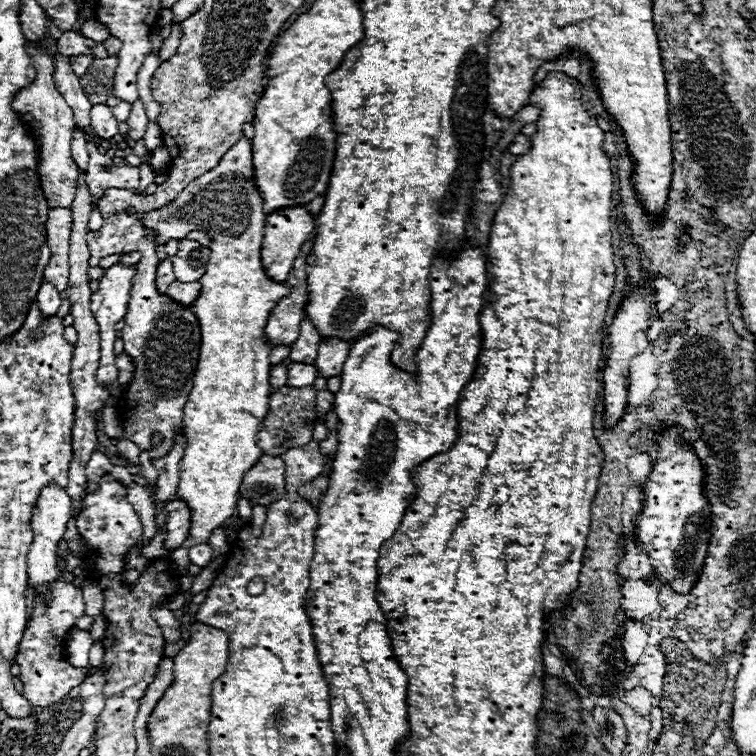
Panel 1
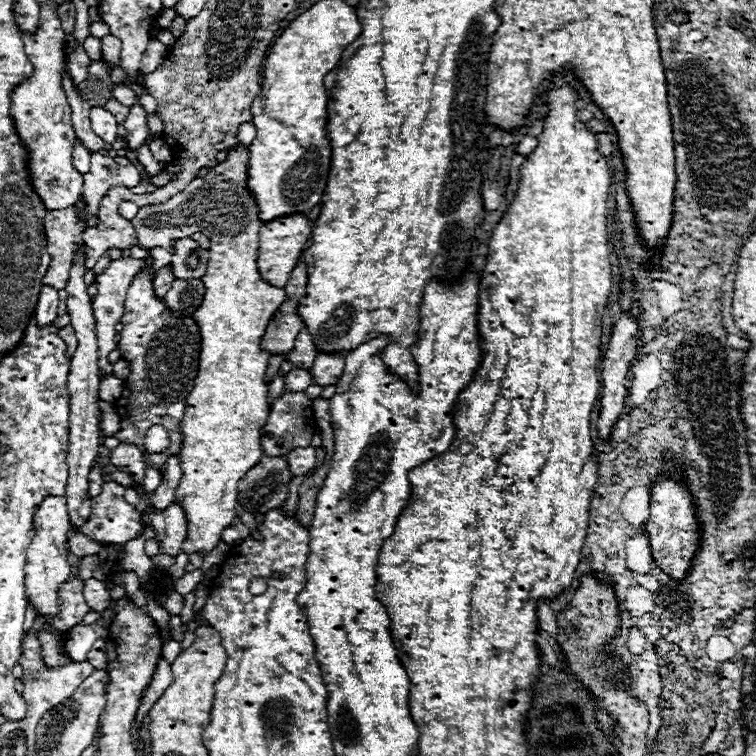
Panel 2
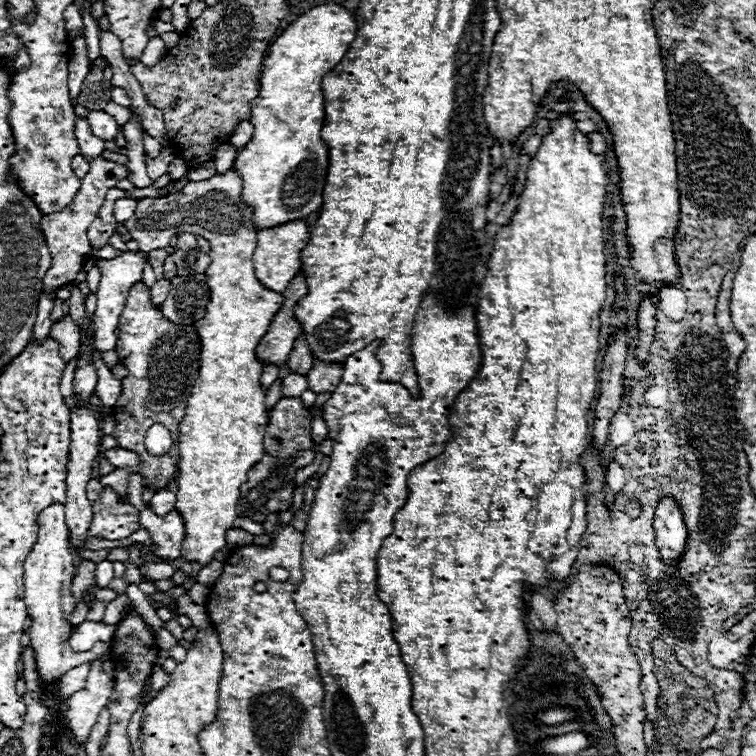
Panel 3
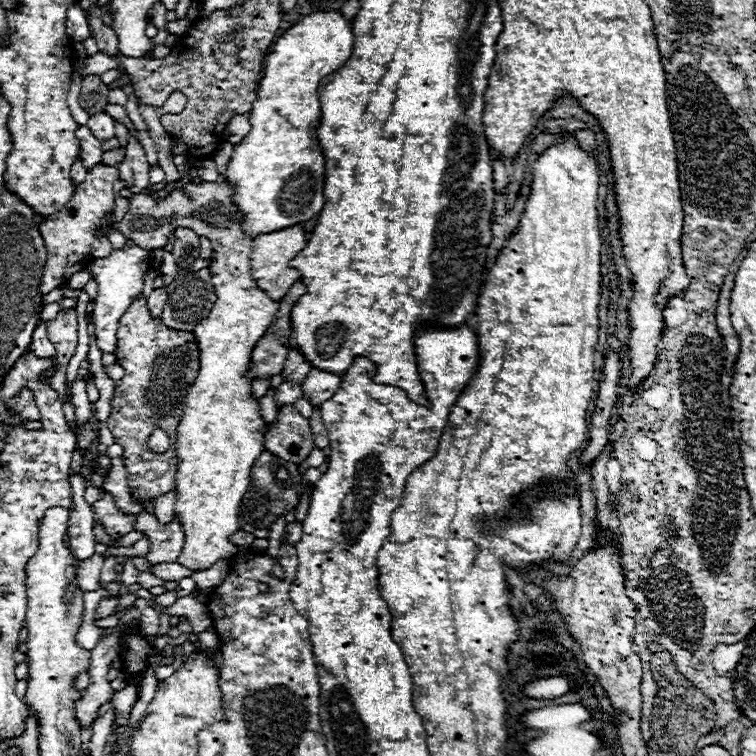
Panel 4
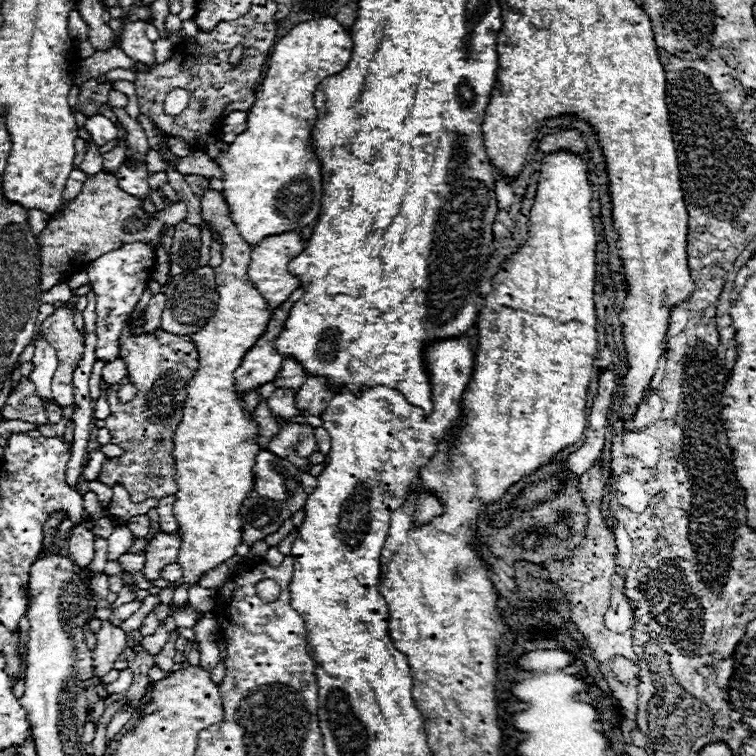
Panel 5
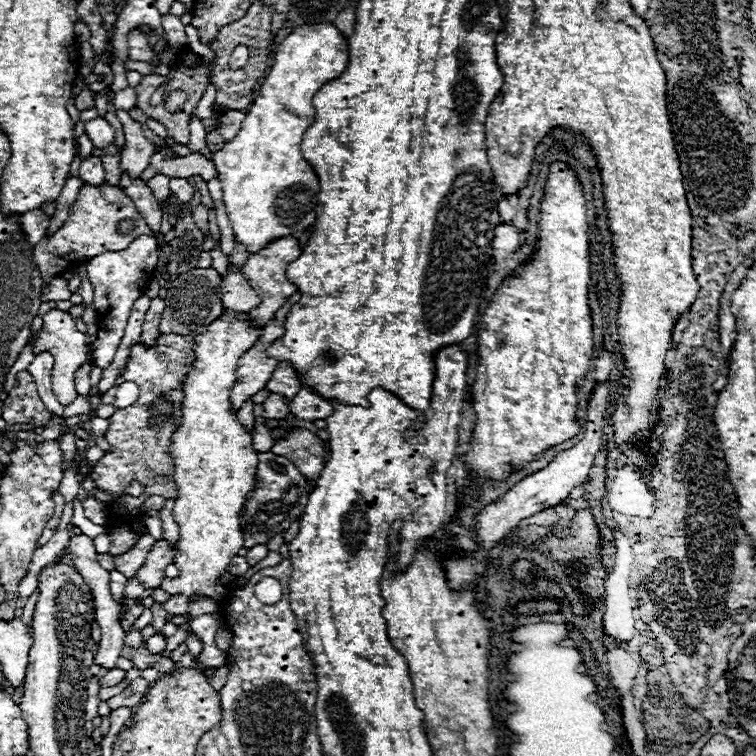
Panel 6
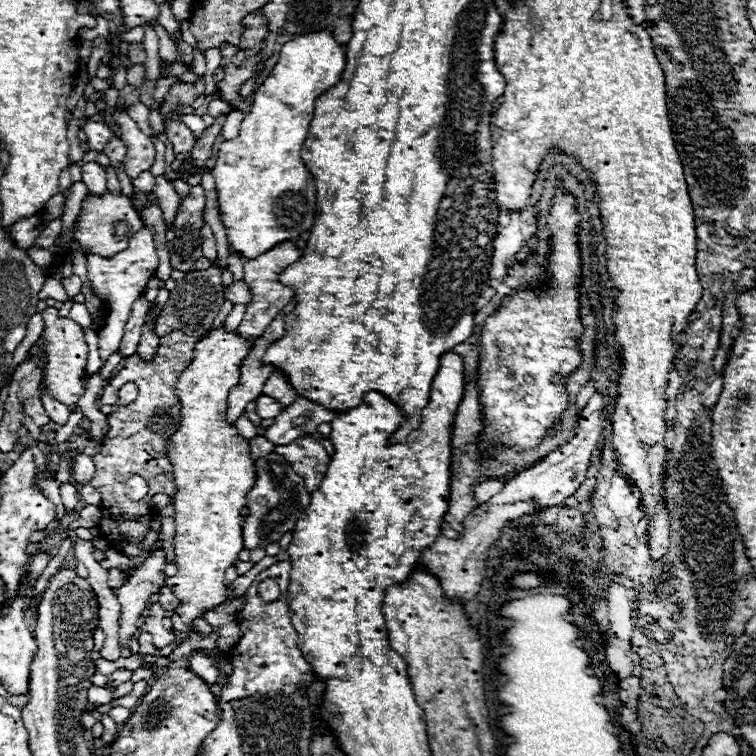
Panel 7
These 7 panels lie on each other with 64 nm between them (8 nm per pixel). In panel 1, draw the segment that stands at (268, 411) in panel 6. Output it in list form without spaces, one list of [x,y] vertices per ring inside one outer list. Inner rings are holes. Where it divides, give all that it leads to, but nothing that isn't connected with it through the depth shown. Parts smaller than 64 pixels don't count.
[[[290,364],[288,366],[288,384],[294,388],[308,386],[316,378],[316,368],[312,364]]]

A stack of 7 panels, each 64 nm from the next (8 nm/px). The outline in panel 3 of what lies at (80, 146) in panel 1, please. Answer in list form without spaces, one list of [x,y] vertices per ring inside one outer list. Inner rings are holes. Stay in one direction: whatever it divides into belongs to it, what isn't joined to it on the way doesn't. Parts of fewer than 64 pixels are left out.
[[[76,154],[74,158],[72,158],[72,170],[74,170],[74,174],[78,176],[78,178],[84,178],[84,174],[88,172],[88,160],[82,156],[82,154]]]

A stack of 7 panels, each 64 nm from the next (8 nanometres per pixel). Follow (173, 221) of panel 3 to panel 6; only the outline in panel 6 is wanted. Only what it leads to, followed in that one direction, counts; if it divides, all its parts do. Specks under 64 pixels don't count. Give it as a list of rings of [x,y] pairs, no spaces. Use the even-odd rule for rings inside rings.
[[[106,182],[100,188],[84,184],[76,202],[70,208],[68,220],[50,238],[44,236],[34,246],[34,262],[38,264],[46,286],[54,278],[60,278],[66,270],[74,270],[92,256],[110,250],[124,250],[140,234],[154,236],[154,232],[148,228],[146,220],[140,216],[130,196],[126,196],[120,188],[110,186]],[[234,242],[234,252],[228,256],[228,274],[226,276],[222,276],[222,280],[220,280],[220,294],[222,294],[222,314],[212,322],[212,324],[208,324],[208,328],[200,334],[200,336],[194,336],[194,354],[196,354],[196,360],[194,360],[194,368],[192,368],[192,372],[188,372],[188,376],[186,376],[186,380],[184,380],[184,400],[182,400],[182,424],[180,424],[180,428],[174,432],[174,436],[172,436],[172,446],[170,446],[170,454],[172,454],[172,460],[174,460],[174,480],[176,480],[176,486],[178,486],[178,496],[176,496],[176,506],[174,506],[174,510],[172,510],[172,514],[174,514],[174,520],[178,522],[178,526],[180,526],[180,540],[178,540],[178,544],[176,544],[176,548],[178,548],[178,552],[176,552],[176,558],[174,558],[174,562],[176,562],[176,566],[180,568],[180,576],[178,578],[164,578],[162,580],[162,584],[160,584],[160,588],[162,590],[166,590],[166,592],[170,592],[170,594],[186,594],[186,596],[192,596],[194,592],[202,592],[202,594],[206,594],[206,596],[210,596],[210,598],[214,598],[214,600],[222,600],[224,596],[226,596],[226,588],[218,582],[218,578],[224,574],[224,570],[226,570],[226,566],[228,566],[228,562],[238,554],[238,550],[244,546],[244,538],[242,538],[242,526],[240,526],[240,510],[242,510],[242,506],[244,506],[244,500],[246,500],[246,494],[254,488],[254,484],[256,484],[256,456],[258,456],[258,452],[252,448],[252,434],[250,432],[246,432],[246,428],[238,422],[238,416],[234,416],[232,414],[232,404],[230,404],[230,388],[234,386],[234,372],[236,372],[236,364],[238,364],[238,358],[242,358],[244,356],[244,352],[248,350],[248,348],[252,348],[254,346],[254,342],[260,338],[260,334],[262,334],[262,328],[252,328],[250,326],[250,318],[248,318],[248,312],[252,312],[258,304],[260,304],[260,296],[256,294],[256,290],[248,284],[248,280],[244,278],[244,274],[242,272],[234,272],[234,268],[232,266],[238,266],[240,270],[244,268],[244,264],[246,264],[246,260],[248,260],[248,256],[250,256],[250,252],[244,248],[244,244],[240,244],[240,242]],[[136,576],[128,578],[128,584],[124,588],[124,596],[122,596],[122,600],[118,600],[118,604],[122,604],[126,598],[138,598],[138,592],[142,592],[142,584],[136,580]]]

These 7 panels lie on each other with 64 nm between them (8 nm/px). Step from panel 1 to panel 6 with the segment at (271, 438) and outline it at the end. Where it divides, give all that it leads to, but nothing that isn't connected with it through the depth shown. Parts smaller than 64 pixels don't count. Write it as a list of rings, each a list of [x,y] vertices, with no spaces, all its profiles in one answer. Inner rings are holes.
[[[306,428],[288,430],[286,438],[274,442],[272,452],[292,460],[300,474],[312,480],[316,480],[324,468],[324,448],[316,434]]]

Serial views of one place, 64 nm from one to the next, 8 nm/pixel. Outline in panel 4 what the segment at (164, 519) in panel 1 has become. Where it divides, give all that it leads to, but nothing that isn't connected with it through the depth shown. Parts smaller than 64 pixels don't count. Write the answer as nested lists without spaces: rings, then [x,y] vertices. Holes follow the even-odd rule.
[[[142,510],[136,514],[134,530],[144,532],[150,538],[150,552],[146,556],[150,564],[178,560],[184,544],[184,532],[178,518],[174,518],[170,524],[160,524],[154,514]]]

